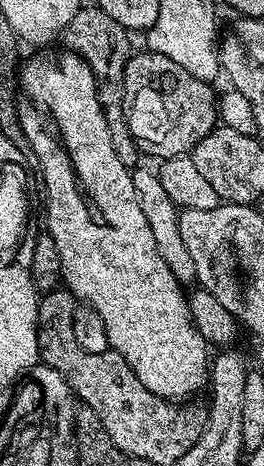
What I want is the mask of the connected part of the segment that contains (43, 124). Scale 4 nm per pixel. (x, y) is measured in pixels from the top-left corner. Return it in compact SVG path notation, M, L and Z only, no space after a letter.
M38 52L35 58L30 58L21 63L20 73L18 75L18 84L20 87L21 97L18 99L18 123L22 126L24 136L28 140L33 157L38 157L38 166L42 169L42 182L46 185L46 226L45 229L52 236L52 240L56 240L56 248L60 251L60 268L62 269L62 280L65 289L71 290L74 293L75 299L79 303L91 306L96 312L100 312L100 320L104 320L104 328L108 328L108 340L110 341L110 349L115 350L120 356L124 356L126 363L132 368L132 372L136 372L136 376L140 380L140 384L144 384L144 388L148 388L148 392L152 392L156 396L161 398L169 398L171 400L186 400L189 394L198 394L207 389L208 386L208 354L206 358L206 350L208 351L208 343L204 340L204 336L200 336L200 332L196 328L196 324L192 320L192 312L190 311L190 304L188 301L187 291L184 289L183 283L178 281L176 276L172 276L172 268L168 268L168 264L164 264L164 256L160 256L160 248L156 244L156 240L152 237L152 227L148 225L148 216L144 216L144 210L140 208L140 202L136 196L136 190L134 188L134 176L131 167L126 166L120 160L120 156L116 156L116 148L112 148L112 136L108 132L108 120L104 116L102 111L102 105L98 99L98 85L94 79L94 73L92 68L86 63L85 58L80 54L73 52L65 52L66 54L42 54L46 52Z

